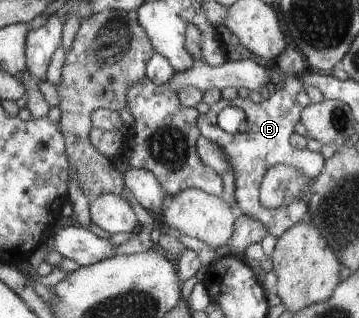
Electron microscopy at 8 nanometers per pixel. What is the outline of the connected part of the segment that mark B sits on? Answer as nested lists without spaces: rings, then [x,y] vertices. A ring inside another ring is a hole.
[[[279,73],[279,77],[269,92],[266,93],[265,101],[261,104],[255,104],[249,98],[237,97],[230,101],[222,98],[209,108],[207,114],[201,114],[199,120],[197,120],[201,136],[213,140],[215,144],[219,144],[219,148],[223,150],[227,162],[231,164],[235,176],[235,200],[237,206],[241,208],[241,212],[245,216],[251,216],[251,218],[259,220],[267,228],[267,231],[277,239],[283,235],[285,230],[288,230],[297,222],[309,219],[309,198],[299,196],[291,204],[285,204],[283,208],[277,208],[277,210],[275,208],[265,208],[260,200],[263,178],[273,166],[285,164],[293,170],[301,172],[309,180],[313,180],[323,172],[326,162],[320,152],[311,151],[307,148],[297,150],[290,144],[291,135],[295,132],[295,125],[300,121],[301,112],[309,104],[310,99],[305,88],[303,88],[303,84],[301,84],[300,74]],[[225,106],[235,106],[235,108],[241,108],[245,112],[247,128],[245,128],[243,134],[231,135],[219,128],[217,116]]]

